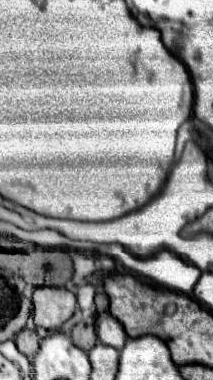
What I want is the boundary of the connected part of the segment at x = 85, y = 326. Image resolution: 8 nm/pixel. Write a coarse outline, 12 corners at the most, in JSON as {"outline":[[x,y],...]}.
{"outline":[[79,321],[71,339],[83,351],[97,343],[93,321]]}

